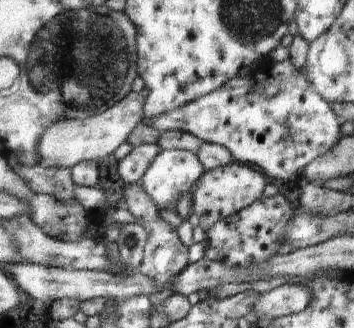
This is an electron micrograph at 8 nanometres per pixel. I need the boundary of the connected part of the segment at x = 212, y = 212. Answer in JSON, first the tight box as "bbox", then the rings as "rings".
{"bbox":[191,162,266,231],"rings":[[[232,162],[208,172],[204,171],[195,183],[197,189],[193,192],[191,213],[198,216],[199,225],[206,231],[218,220],[233,216],[258,200],[266,184],[264,174],[242,163]]]}

